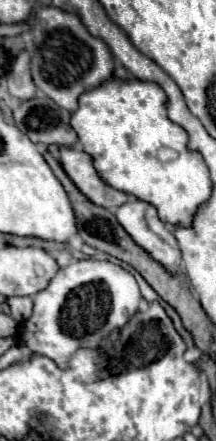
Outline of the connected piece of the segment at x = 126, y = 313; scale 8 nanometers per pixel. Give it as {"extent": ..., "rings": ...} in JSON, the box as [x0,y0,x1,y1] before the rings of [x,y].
{"extent":[24,260,142,368],"rings":[[[76,260],[64,268],[58,270],[58,274],[50,280],[48,288],[38,292],[34,296],[34,312],[24,324],[24,344],[28,346],[30,352],[40,352],[48,358],[52,358],[60,368],[66,368],[68,358],[78,350],[78,348],[98,348],[100,342],[114,330],[124,326],[136,312],[138,304],[142,300],[140,288],[136,278],[124,270],[120,264],[112,264],[108,260]]]}

